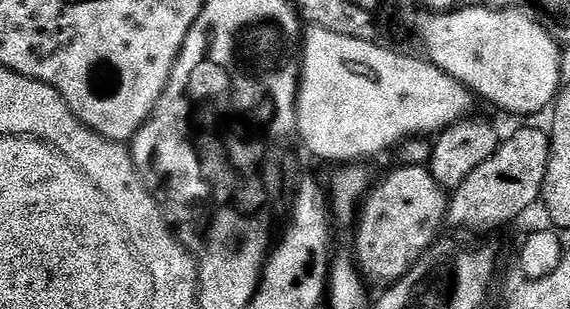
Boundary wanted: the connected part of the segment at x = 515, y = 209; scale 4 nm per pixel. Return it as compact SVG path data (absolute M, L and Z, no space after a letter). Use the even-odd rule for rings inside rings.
M545 128L522 129L499 144L498 150L489 157L460 187L449 194L446 207L446 225L454 229L498 229L509 221L517 219L521 213L526 213L534 204L539 204L542 188L546 182L546 172L550 162L550 139Z

